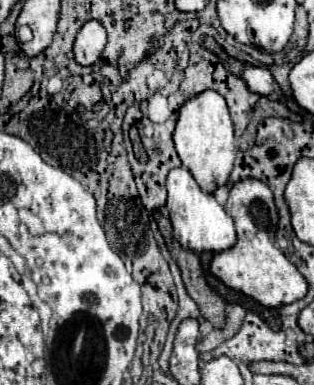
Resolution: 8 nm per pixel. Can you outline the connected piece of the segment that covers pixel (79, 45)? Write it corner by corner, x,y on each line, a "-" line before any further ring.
87,21
81,31
77,33
77,39
75,39
75,45
73,45
73,53
75,53
75,61
79,65
93,65
103,47
107,43
107,33
105,33
105,27
99,23
99,21

